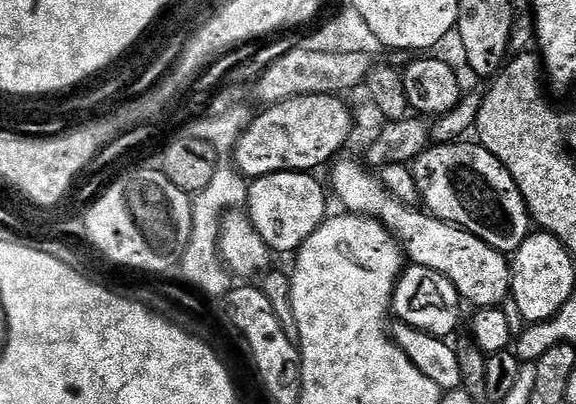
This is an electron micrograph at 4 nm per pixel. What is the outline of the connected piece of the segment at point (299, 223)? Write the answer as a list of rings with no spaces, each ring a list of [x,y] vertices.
[[[281,171],[250,183],[250,192],[244,207],[256,233],[260,233],[262,240],[270,246],[271,252],[297,252],[304,245],[304,241],[308,241],[308,237],[312,237],[312,233],[316,233],[319,225],[328,218],[327,188],[322,188],[314,178],[313,174],[304,171]]]

